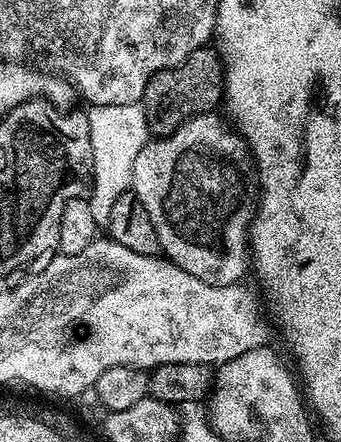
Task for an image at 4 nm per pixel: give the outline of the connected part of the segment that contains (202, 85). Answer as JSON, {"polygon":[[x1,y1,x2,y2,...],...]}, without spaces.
{"polygon":[[211,46,199,47,186,61,170,69,156,71,148,79,142,106,153,136,173,135,186,121,201,113,212,113,222,101,224,69,219,54]]}

